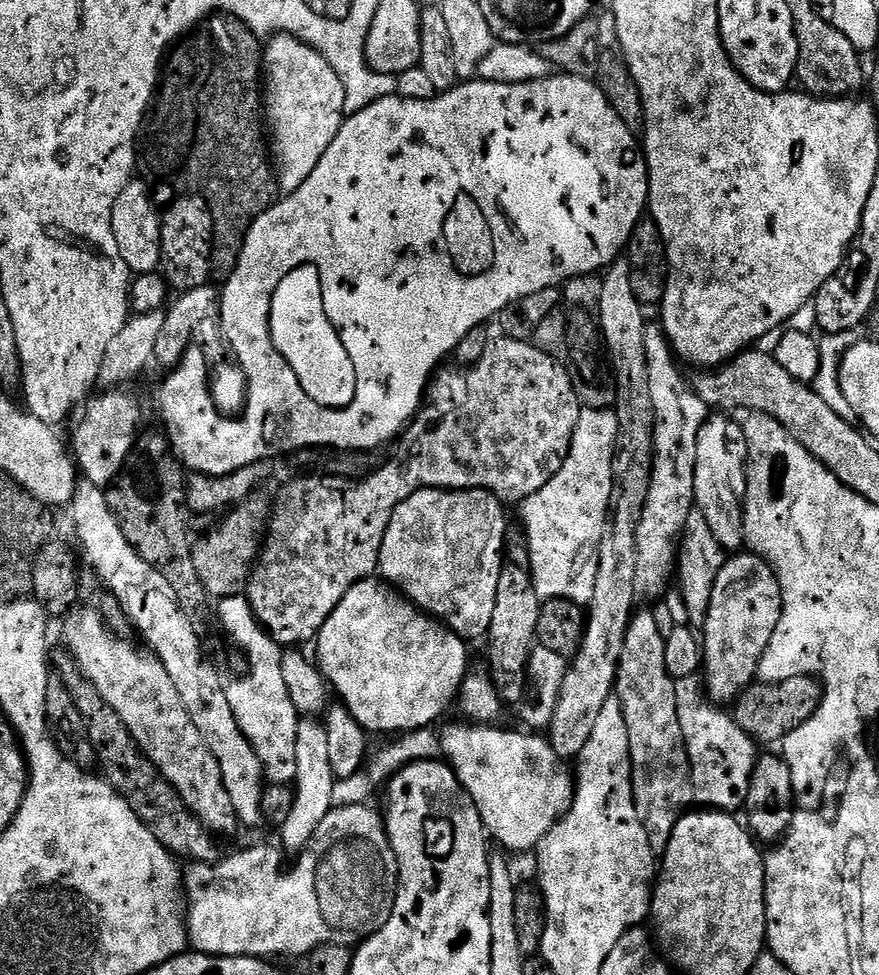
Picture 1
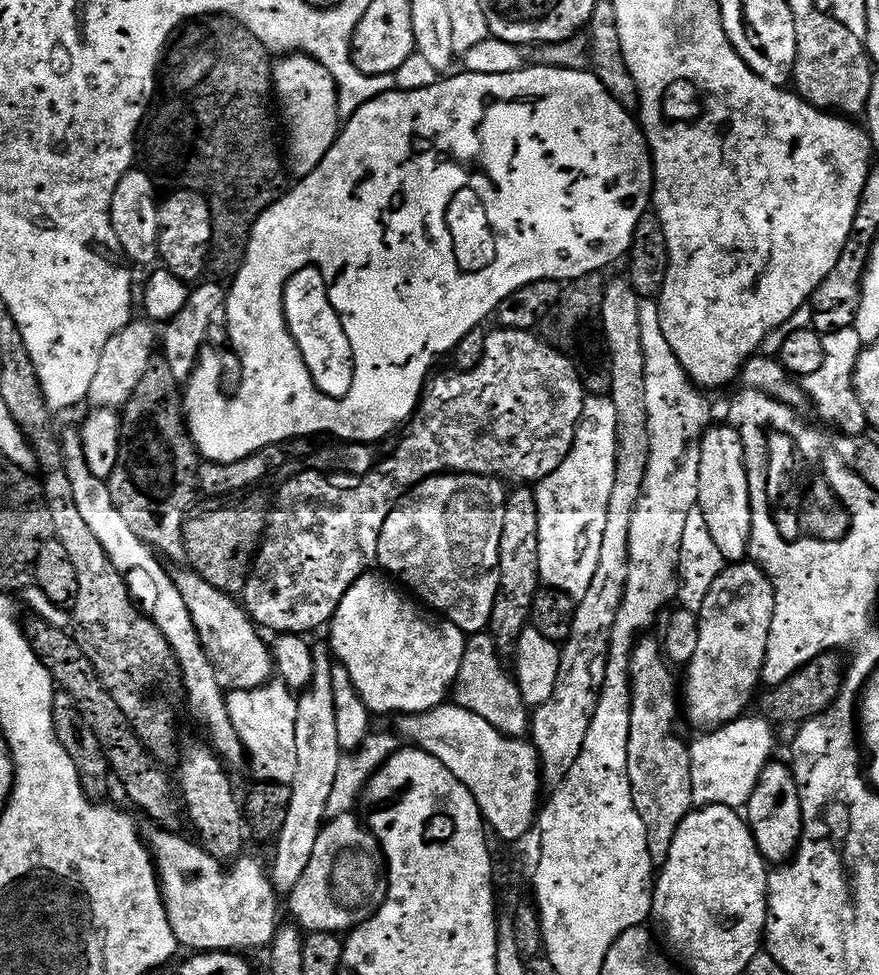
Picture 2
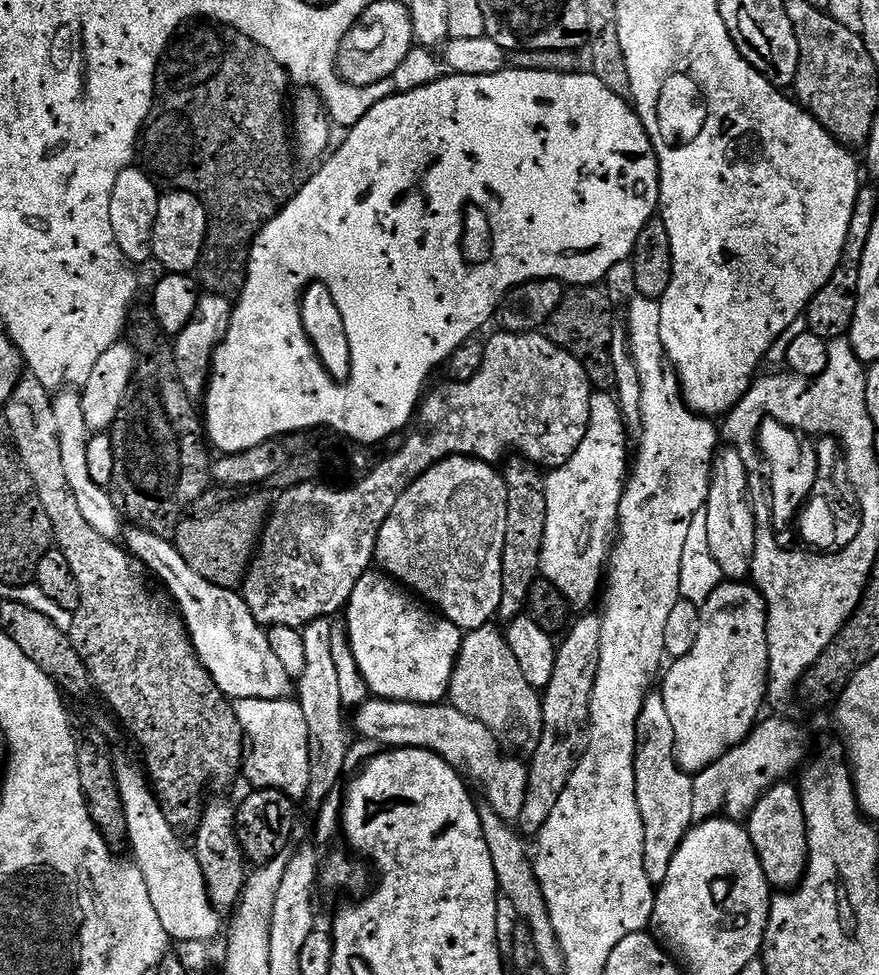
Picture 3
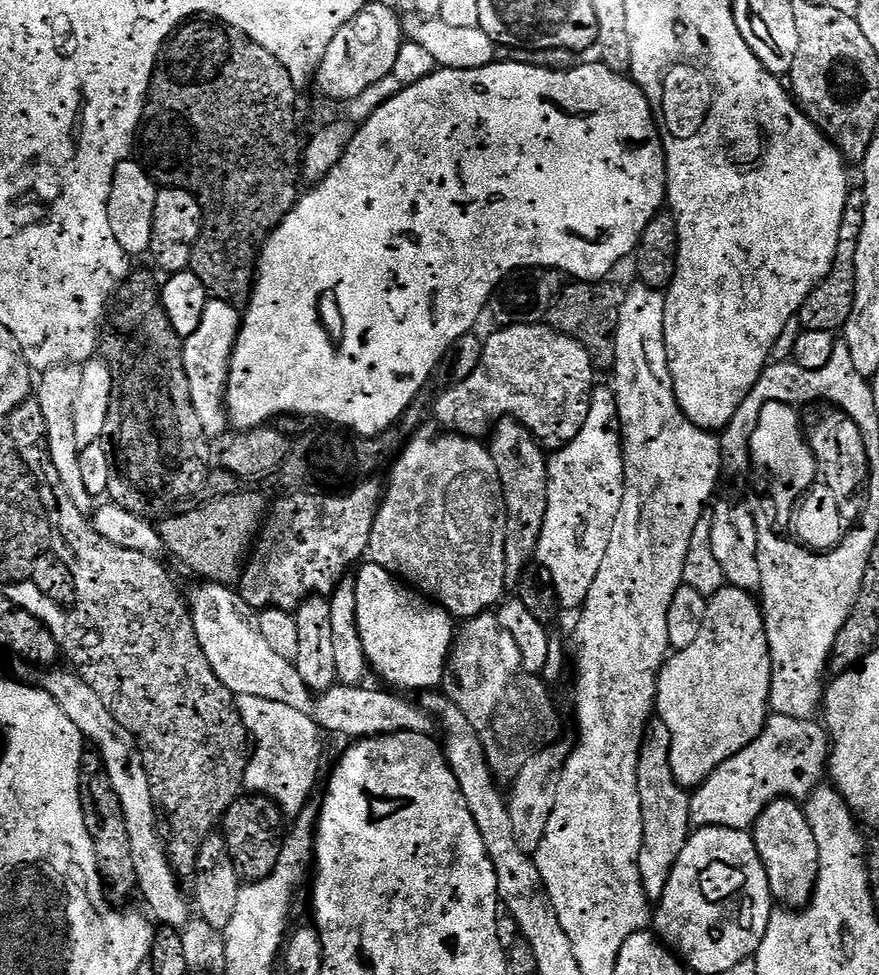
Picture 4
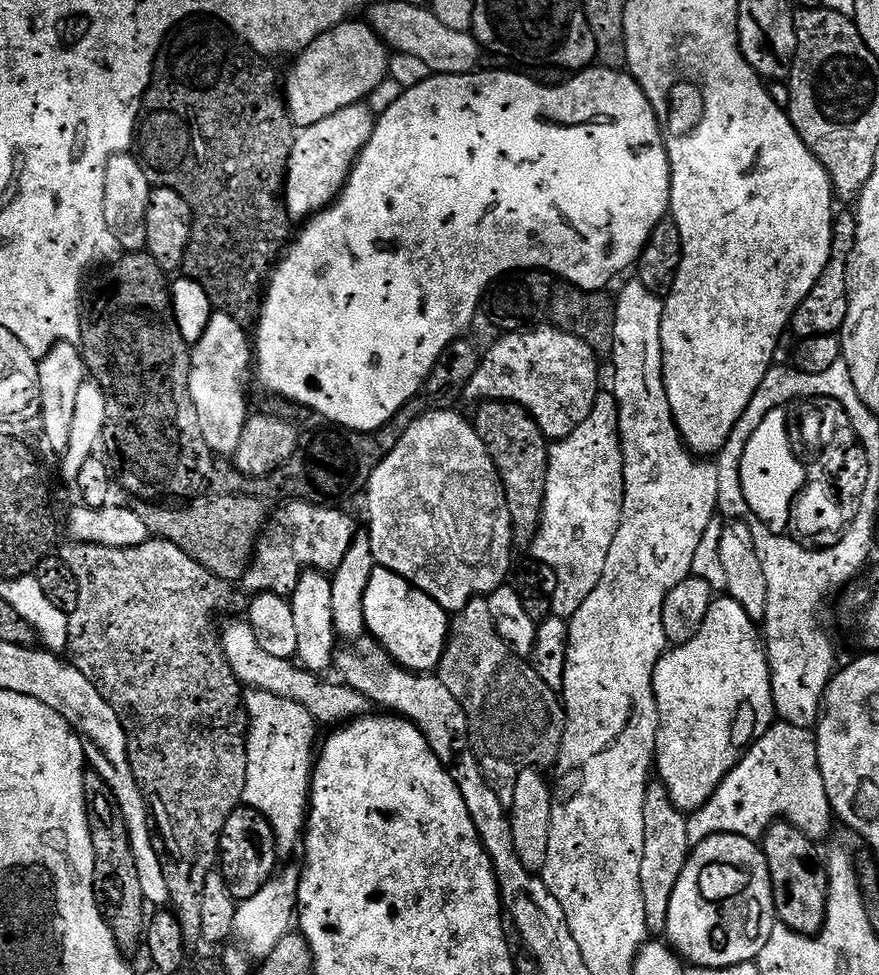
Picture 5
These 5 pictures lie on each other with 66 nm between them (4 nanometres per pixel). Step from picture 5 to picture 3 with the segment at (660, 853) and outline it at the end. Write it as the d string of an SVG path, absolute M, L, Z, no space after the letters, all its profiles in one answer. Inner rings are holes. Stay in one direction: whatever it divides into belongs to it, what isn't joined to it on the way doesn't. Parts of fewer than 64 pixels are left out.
M649 691L642 702L642 712L636 723L636 753L634 754L634 794L638 798L638 814L642 814L646 878L658 886L670 871L670 862L678 854L678 846L694 827L693 777L680 769L676 761L676 739L666 704L659 691Z

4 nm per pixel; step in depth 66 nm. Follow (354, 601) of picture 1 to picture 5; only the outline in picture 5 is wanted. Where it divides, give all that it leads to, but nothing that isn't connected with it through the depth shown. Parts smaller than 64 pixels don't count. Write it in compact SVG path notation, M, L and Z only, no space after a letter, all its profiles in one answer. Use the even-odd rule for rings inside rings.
M379 566L373 568L370 582L366 586L364 595L364 627L367 635L373 636L375 643L383 648L397 664L407 668L409 672L431 673L439 669L440 659L444 653L444 645L448 643L449 613L444 611L434 598L430 598L422 591L408 583L398 574Z

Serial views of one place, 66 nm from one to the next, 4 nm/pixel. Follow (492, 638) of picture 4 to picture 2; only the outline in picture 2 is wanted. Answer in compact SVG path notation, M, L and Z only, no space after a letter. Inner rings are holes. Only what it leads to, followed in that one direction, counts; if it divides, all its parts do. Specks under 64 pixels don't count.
M476 634L465 643L462 666L458 666L454 685L454 702L460 708L470 710L470 714L486 718L486 722L490 722L490 726L502 735L524 738L530 732L530 709L522 698L513 673L504 669L499 655L501 653L491 635Z

